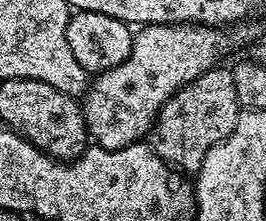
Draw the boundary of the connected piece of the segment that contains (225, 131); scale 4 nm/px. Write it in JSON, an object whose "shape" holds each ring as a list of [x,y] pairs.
{"shape":[[[210,68],[198,79],[183,85],[164,104],[156,117],[156,124],[150,134],[150,144],[154,152],[177,171],[199,170],[202,159],[206,159],[206,151],[222,143],[222,139],[231,135],[238,123],[242,106],[238,91],[234,91],[232,69],[220,68]]]}

